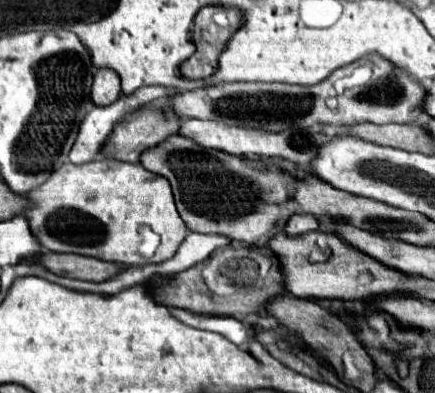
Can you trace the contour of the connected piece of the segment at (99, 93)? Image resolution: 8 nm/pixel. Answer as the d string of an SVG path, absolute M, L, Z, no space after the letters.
M98 69L92 85L92 101L96 105L110 105L120 95L120 77L112 69Z

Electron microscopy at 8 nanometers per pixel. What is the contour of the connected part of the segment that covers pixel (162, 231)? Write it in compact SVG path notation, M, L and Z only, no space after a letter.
M98 159L82 165L66 163L26 197L32 201L26 217L36 239L42 241L44 249L56 253L78 253L102 261L142 267L170 259L188 233L188 227L182 223L176 211L168 179L146 171L142 165L112 163L110 159Z

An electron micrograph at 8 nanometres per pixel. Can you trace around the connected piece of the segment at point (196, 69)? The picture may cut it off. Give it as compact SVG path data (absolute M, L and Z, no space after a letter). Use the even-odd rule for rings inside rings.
M204 7L198 11L194 19L192 39L196 43L196 53L180 65L180 71L188 79L206 79L218 71L218 57L226 49L234 31L244 23L244 15L240 9L226 7ZM218 11L228 13L230 27L220 27L212 17Z

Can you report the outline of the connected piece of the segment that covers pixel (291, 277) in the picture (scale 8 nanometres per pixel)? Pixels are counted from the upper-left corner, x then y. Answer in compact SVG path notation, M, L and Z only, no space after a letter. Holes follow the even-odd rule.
M280 231L276 239L270 239L270 249L280 257L282 267L286 271L286 291L290 291L296 297L316 297L316 299L366 299L372 295L386 295L394 291L396 287L390 287L398 283L398 271L392 267L378 265L376 259L370 259L370 255L362 255L362 251L348 247L346 241L338 239L336 233L322 233L322 231L308 231L304 235L292 237L286 231ZM316 239L322 245L328 245L332 249L332 255L324 263L310 263L310 243Z

